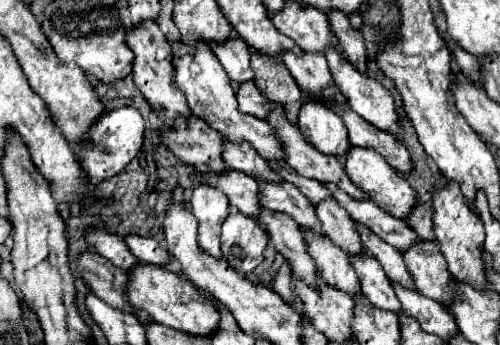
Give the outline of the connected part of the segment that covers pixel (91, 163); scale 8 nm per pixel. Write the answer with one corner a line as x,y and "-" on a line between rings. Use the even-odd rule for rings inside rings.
121,107
103,113
101,119
91,127
89,141
81,147
81,167
85,169
87,179
103,181
119,175
125,169
125,165
141,151
143,137
145,137
145,121
137,109

